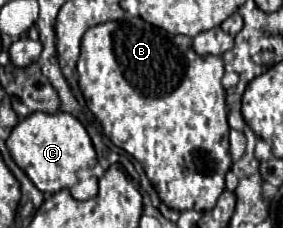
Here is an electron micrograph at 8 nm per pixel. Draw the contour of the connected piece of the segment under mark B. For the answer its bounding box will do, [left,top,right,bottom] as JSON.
[78,17,232,211]

